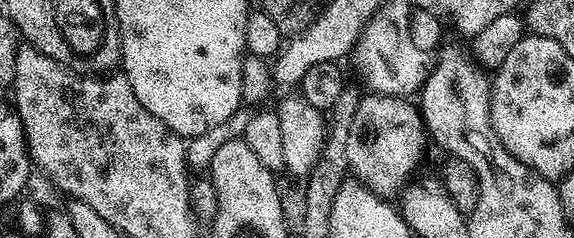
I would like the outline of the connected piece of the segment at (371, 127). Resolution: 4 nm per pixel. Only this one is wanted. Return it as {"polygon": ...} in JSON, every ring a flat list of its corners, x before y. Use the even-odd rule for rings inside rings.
{"polygon":[[361,95,347,141,351,175,376,195,395,197,402,182,409,179,410,172,419,162,424,152,424,140,426,129,415,103,398,96]]}

